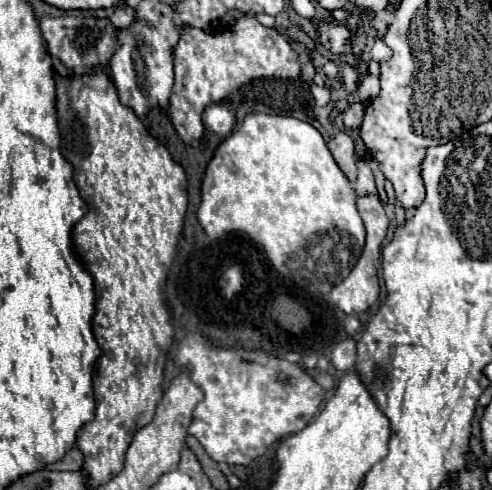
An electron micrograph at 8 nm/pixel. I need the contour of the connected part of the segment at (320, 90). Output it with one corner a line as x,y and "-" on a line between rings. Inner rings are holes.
311,83
311,91
313,91
315,101
317,101
319,107
323,107
323,105
327,105
331,101
331,91
327,87
319,87
319,85

